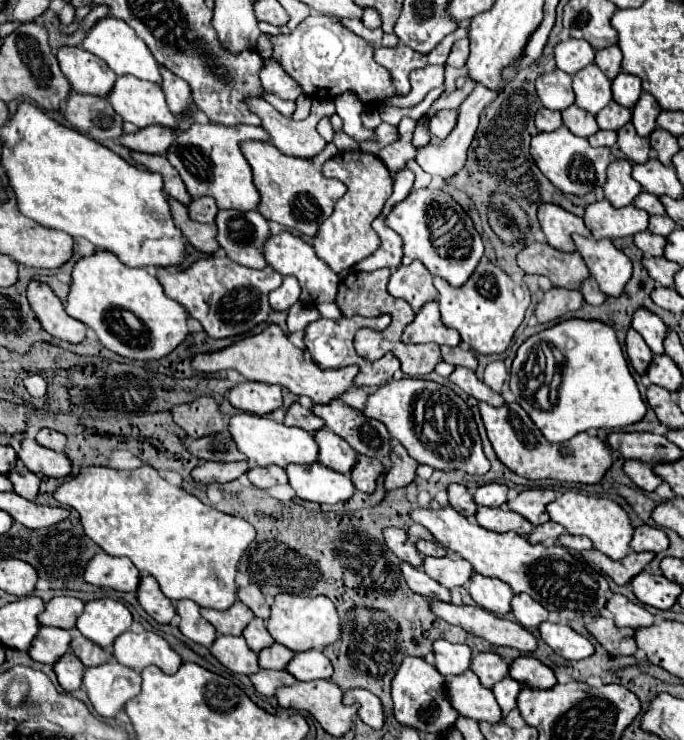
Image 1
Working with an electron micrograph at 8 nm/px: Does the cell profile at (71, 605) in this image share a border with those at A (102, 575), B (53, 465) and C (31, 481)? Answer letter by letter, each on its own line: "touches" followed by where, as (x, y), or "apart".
A: apart
B: apart
C: apart

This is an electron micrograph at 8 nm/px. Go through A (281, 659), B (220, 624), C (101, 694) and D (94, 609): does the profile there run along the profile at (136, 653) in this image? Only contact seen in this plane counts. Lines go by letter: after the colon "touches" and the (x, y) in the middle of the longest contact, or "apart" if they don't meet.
A: apart
B: apart
C: touches (127, 666)
D: touches (118, 636)

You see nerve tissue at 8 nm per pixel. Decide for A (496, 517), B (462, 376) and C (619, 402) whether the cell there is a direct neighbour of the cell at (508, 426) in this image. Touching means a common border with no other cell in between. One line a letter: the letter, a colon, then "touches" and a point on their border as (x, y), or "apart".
A: apart
B: touches (491, 404)
C: touches (540, 431)

